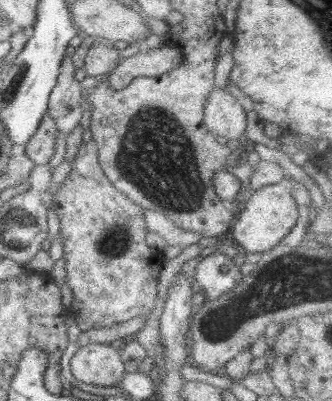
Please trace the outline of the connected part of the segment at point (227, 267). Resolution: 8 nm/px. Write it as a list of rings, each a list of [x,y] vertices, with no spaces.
[[[215,251],[196,265],[196,281],[206,294],[203,304],[222,297],[242,281],[242,273],[232,260]]]

